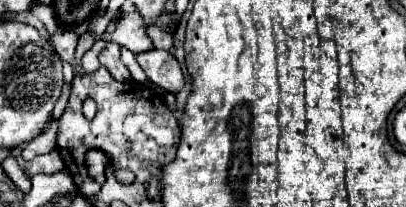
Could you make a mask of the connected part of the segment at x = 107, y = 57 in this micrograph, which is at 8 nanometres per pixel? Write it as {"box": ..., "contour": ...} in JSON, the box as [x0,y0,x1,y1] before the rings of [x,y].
{"box":[99,42,131,82],"contour":[[[109,42],[109,44],[107,44],[107,48],[101,52],[99,62],[111,72],[111,76],[113,76],[115,80],[119,80],[119,82],[131,80],[129,70],[125,68],[125,64],[123,64],[121,58],[119,58],[119,46],[117,46],[115,42]]]}

